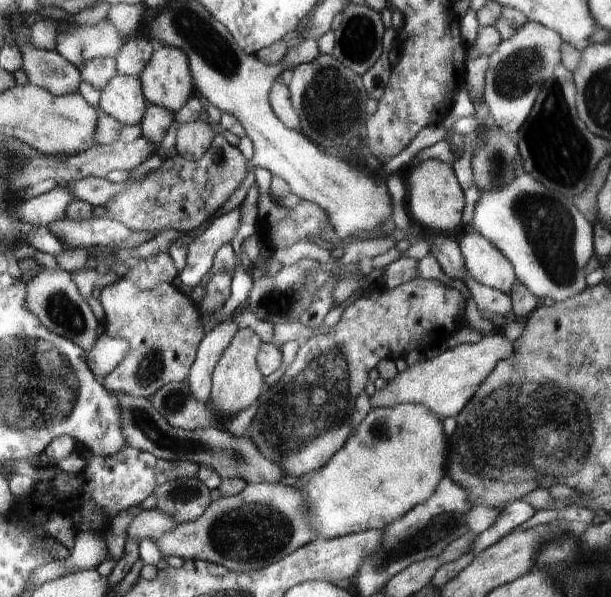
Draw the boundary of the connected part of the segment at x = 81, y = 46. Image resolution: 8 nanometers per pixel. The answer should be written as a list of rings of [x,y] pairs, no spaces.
[[[106,19],[94,26],[67,24],[69,29],[59,34],[56,51],[80,71],[96,58],[115,58],[125,42]]]

